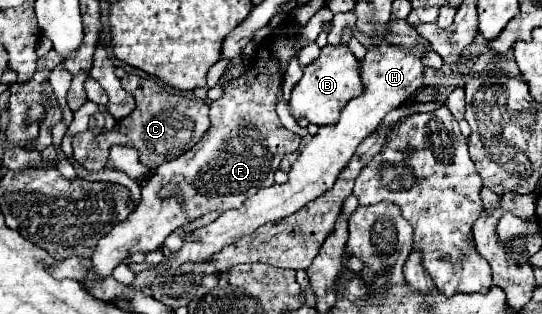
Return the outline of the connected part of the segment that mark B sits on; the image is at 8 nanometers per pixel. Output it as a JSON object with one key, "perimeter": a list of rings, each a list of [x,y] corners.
{"perimeter":[[[347,45],[323,47],[321,55],[315,59],[315,63],[309,63],[303,69],[301,81],[293,87],[293,93],[289,99],[291,115],[295,119],[307,117],[307,121],[315,123],[315,125],[335,125],[345,103],[363,91],[359,69],[361,69],[361,63],[349,51]]]}

